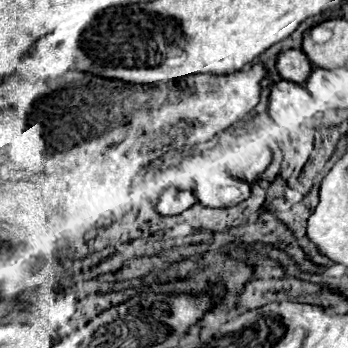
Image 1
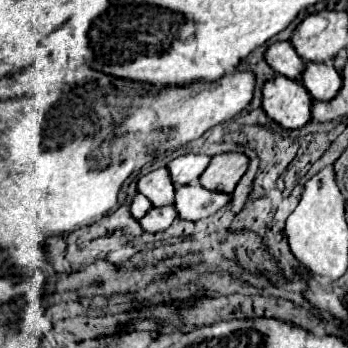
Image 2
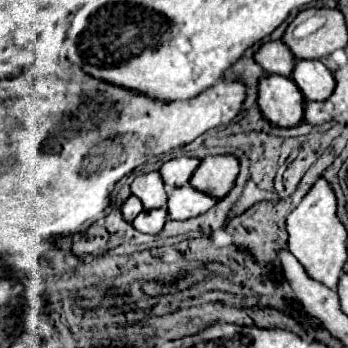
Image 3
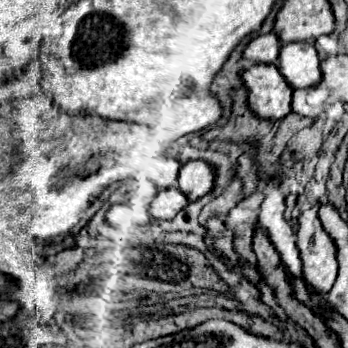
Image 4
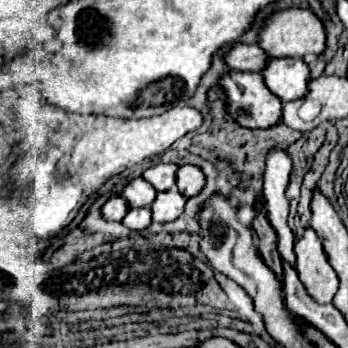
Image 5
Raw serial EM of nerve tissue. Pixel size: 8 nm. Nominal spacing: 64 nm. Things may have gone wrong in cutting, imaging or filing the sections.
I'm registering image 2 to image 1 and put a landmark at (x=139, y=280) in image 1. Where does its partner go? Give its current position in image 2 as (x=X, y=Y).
(x=128, y=294)

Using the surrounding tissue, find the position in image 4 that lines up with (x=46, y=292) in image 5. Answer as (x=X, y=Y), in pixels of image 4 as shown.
(x=49, y=298)

